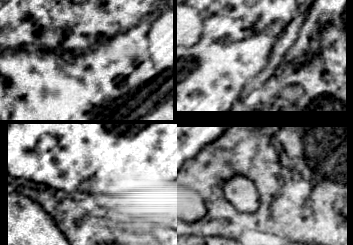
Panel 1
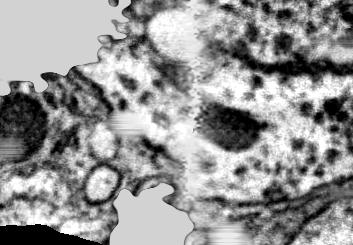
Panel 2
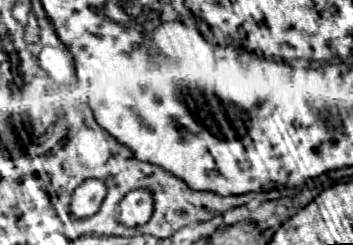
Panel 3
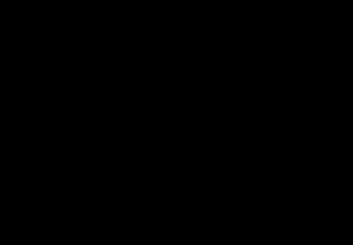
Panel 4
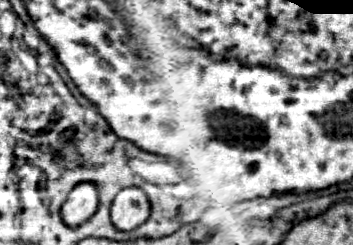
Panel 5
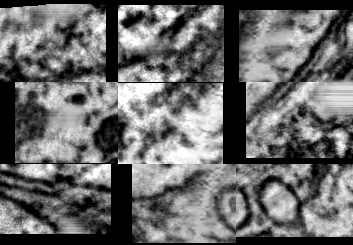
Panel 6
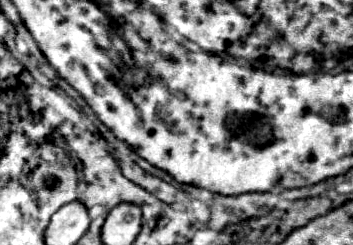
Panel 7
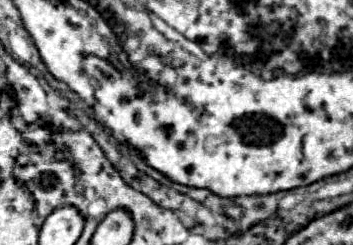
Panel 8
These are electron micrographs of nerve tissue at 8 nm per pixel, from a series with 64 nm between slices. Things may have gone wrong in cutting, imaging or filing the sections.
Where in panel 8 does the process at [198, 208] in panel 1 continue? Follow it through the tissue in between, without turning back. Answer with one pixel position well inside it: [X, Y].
[112, 235]

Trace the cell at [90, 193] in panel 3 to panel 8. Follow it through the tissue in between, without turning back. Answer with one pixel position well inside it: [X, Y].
[61, 230]

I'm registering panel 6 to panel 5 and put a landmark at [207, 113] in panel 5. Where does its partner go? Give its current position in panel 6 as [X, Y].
[131, 113]

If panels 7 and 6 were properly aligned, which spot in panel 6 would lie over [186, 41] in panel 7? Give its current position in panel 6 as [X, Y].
[152, 53]

